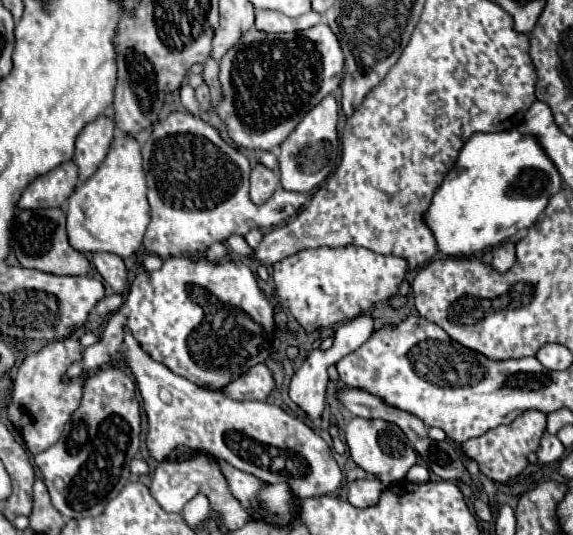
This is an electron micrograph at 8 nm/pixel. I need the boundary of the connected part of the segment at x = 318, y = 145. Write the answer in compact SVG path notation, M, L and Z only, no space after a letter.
M333 96L323 98L313 110L305 114L299 126L281 144L279 154L279 182L285 190L309 192L319 186L337 162L339 140L337 140L337 102Z

